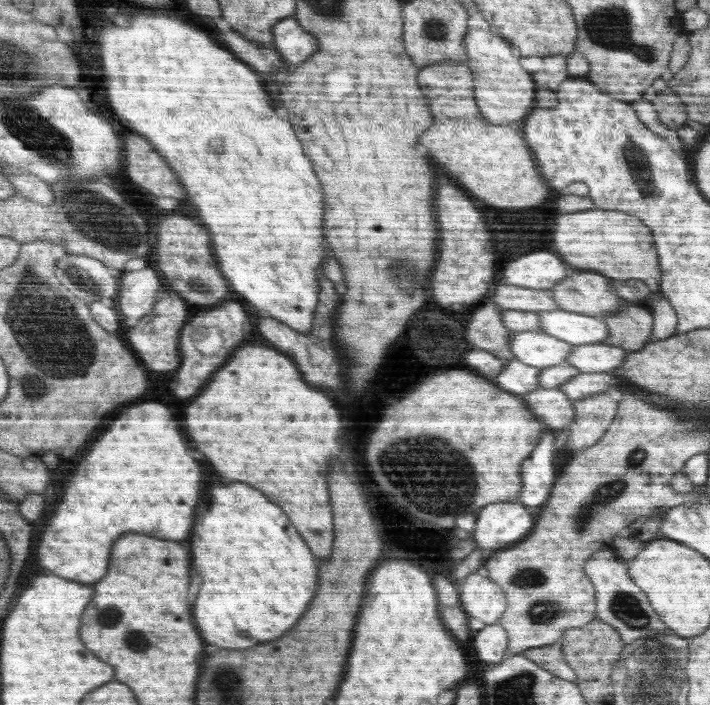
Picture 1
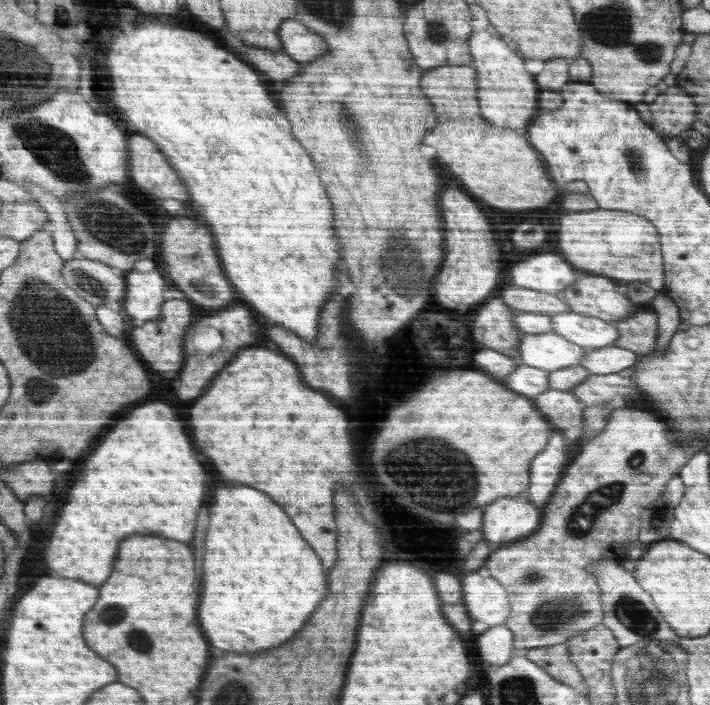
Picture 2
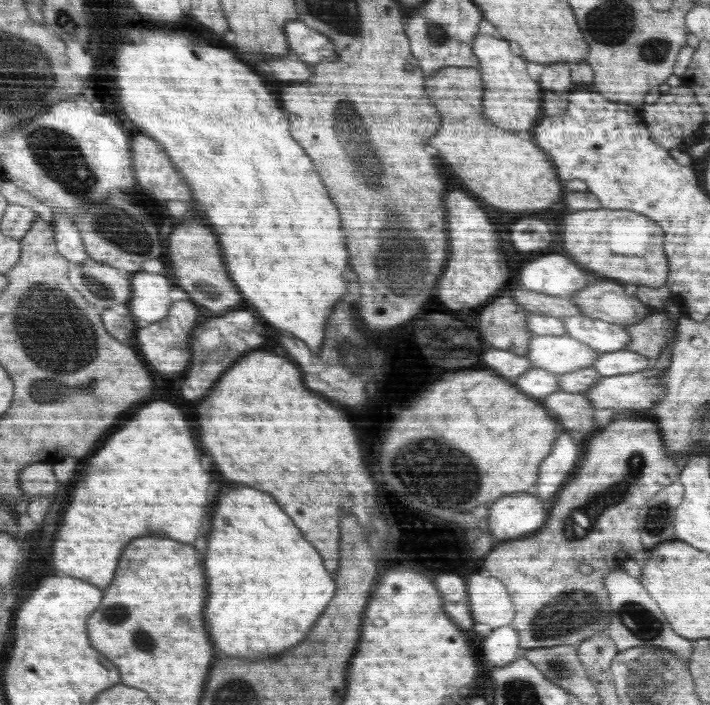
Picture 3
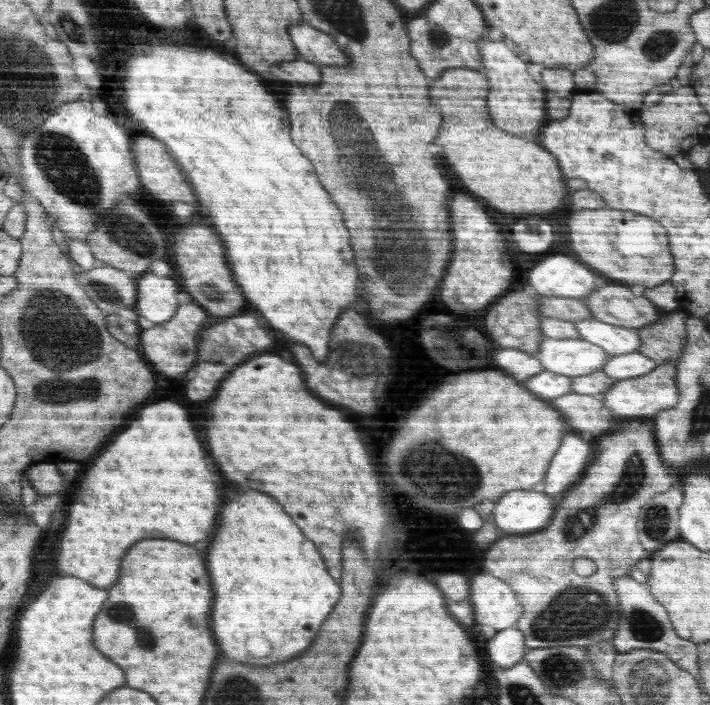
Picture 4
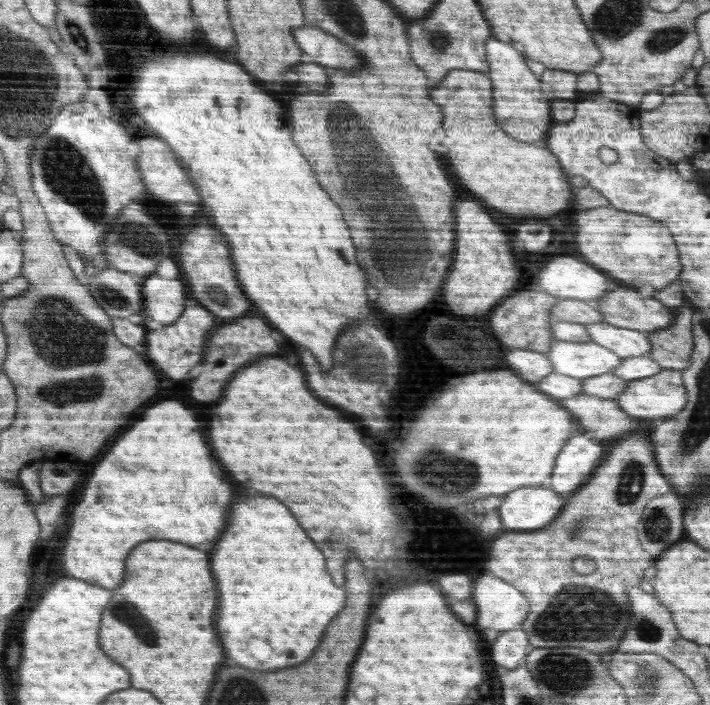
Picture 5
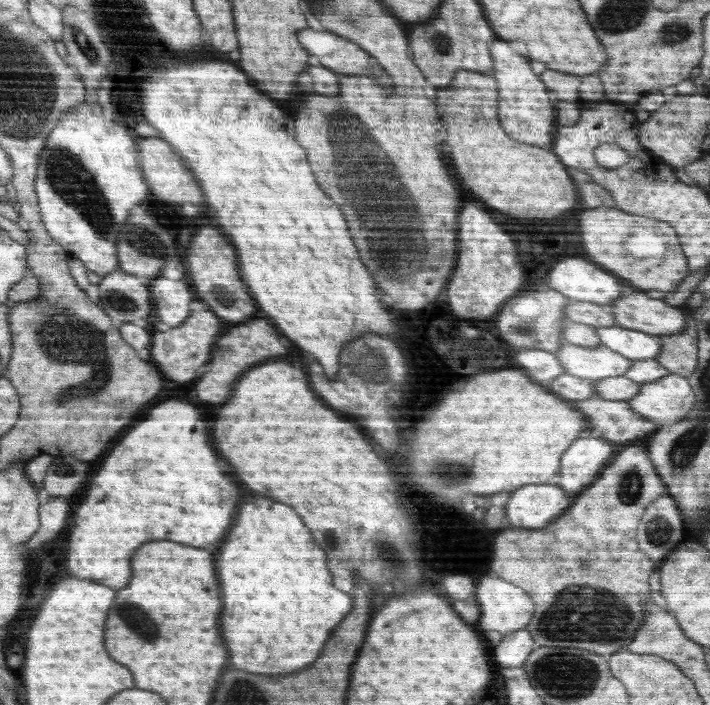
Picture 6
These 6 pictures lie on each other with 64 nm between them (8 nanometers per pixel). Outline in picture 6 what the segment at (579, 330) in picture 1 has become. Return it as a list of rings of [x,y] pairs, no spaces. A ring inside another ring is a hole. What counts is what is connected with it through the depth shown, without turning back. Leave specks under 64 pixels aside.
[[[616,325],[595,327],[602,345],[630,360],[657,359],[661,344],[656,335],[628,330]]]

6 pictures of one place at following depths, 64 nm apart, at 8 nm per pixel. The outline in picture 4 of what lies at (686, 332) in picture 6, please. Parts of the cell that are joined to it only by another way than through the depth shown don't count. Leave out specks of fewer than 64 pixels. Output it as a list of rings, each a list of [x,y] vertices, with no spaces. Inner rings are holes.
[[[678,308],[652,324],[636,329],[641,340],[637,351],[657,364],[670,361],[675,366],[685,345],[685,320],[688,317],[687,312]]]

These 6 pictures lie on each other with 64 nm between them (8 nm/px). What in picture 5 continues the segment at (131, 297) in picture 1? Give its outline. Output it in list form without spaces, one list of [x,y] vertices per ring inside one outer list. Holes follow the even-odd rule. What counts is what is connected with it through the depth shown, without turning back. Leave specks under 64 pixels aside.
[[[154,272],[145,279],[142,286],[143,314],[140,323],[147,330],[171,325],[185,311],[184,296],[190,297],[183,278],[166,279]]]

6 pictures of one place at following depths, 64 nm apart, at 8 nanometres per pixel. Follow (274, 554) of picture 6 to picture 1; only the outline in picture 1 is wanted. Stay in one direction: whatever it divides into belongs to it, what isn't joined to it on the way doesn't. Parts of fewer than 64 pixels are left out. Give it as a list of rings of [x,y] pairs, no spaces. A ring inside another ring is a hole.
[[[218,484],[204,494],[202,504],[206,506],[206,512],[198,514],[190,538],[192,564],[196,574],[202,578],[194,600],[194,620],[202,638],[220,648],[252,648],[268,642],[268,638],[282,636],[296,624],[308,608],[308,602],[314,598],[320,560],[316,560],[317,556],[310,552],[296,528],[290,526],[286,514],[248,484]]]

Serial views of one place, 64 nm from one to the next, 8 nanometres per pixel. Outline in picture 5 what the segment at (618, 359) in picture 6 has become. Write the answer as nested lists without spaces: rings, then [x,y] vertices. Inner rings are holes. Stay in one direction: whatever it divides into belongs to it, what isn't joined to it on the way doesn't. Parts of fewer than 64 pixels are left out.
[[[554,341],[544,353],[550,359],[554,372],[580,380],[613,373],[623,359],[592,341]]]

